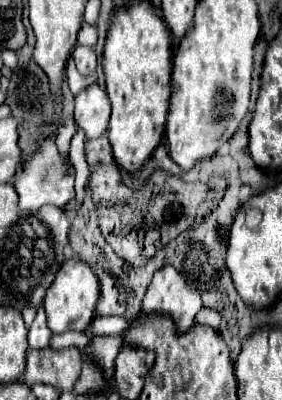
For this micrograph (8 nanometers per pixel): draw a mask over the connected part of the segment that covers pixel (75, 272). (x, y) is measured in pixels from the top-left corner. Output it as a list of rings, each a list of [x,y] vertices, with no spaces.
[[[68,259],[56,273],[54,283],[48,287],[44,297],[44,309],[48,317],[48,327],[52,333],[66,333],[66,331],[86,331],[88,323],[94,317],[94,305],[98,299],[98,277],[90,269],[86,261]]]

